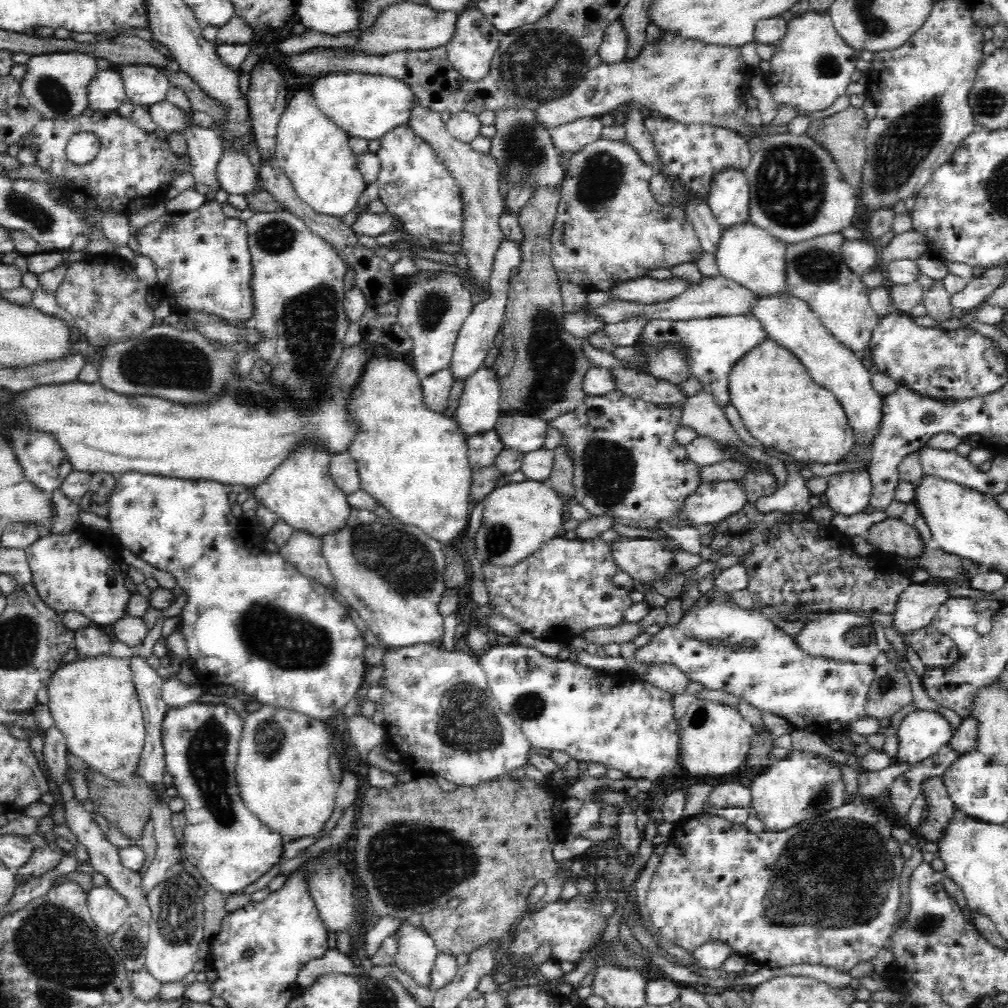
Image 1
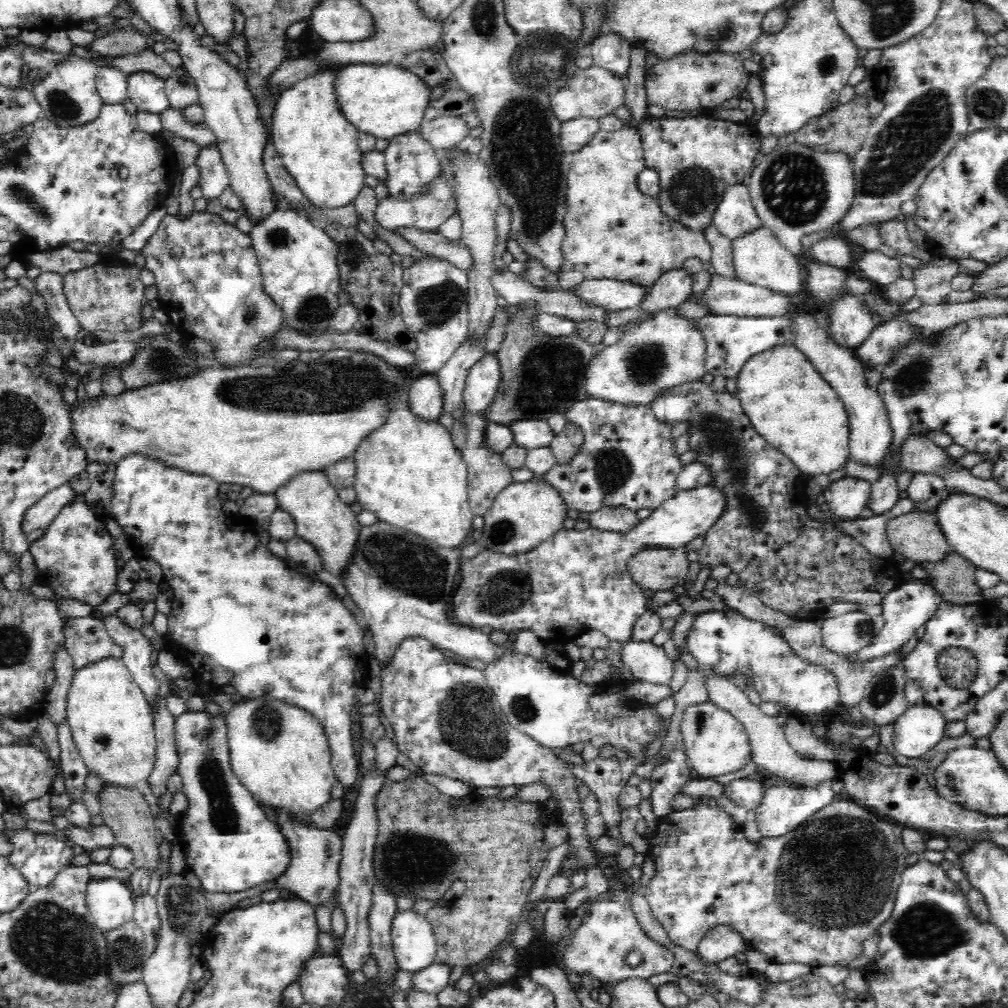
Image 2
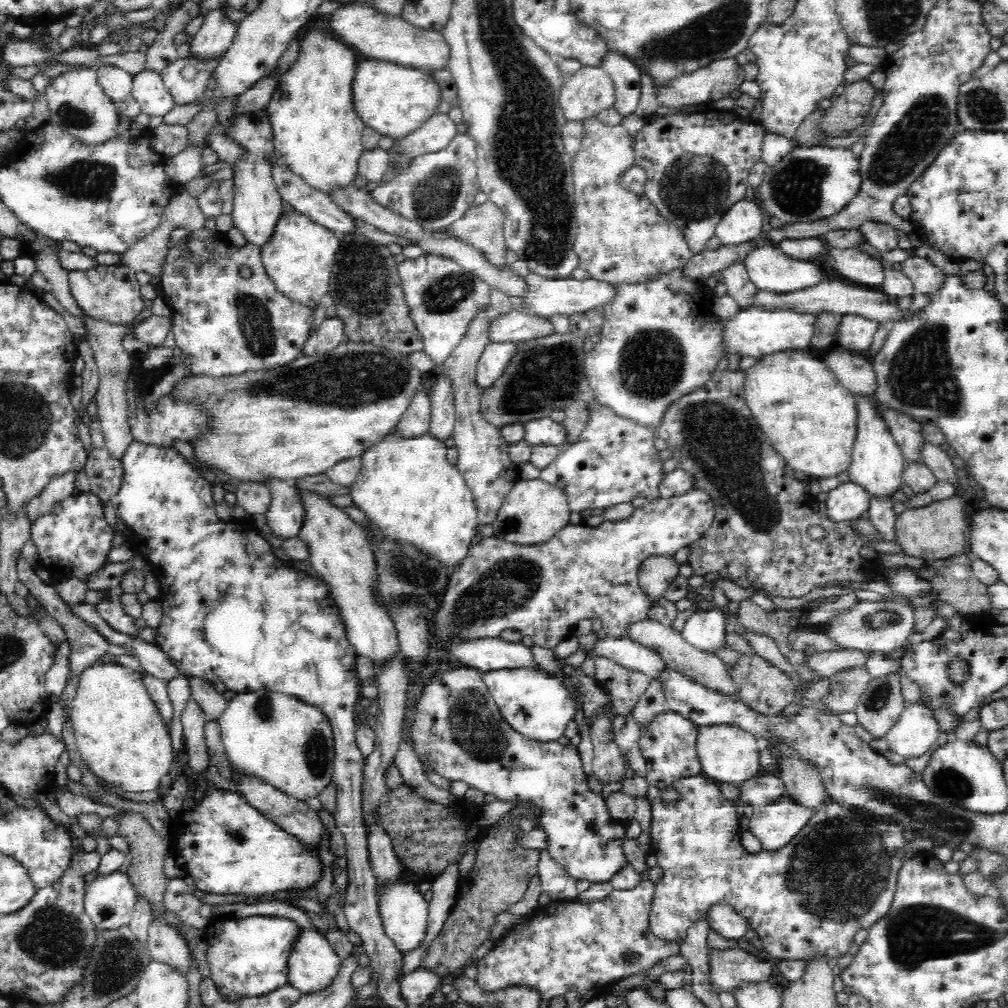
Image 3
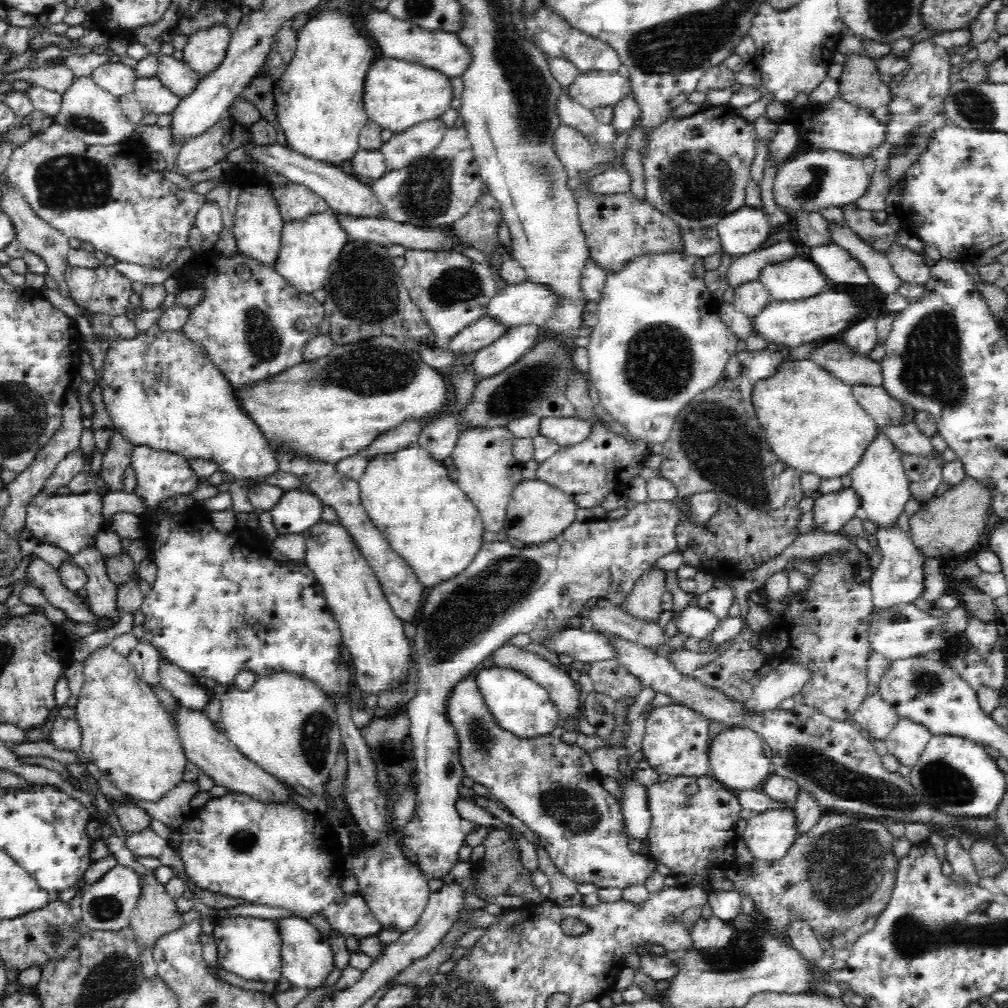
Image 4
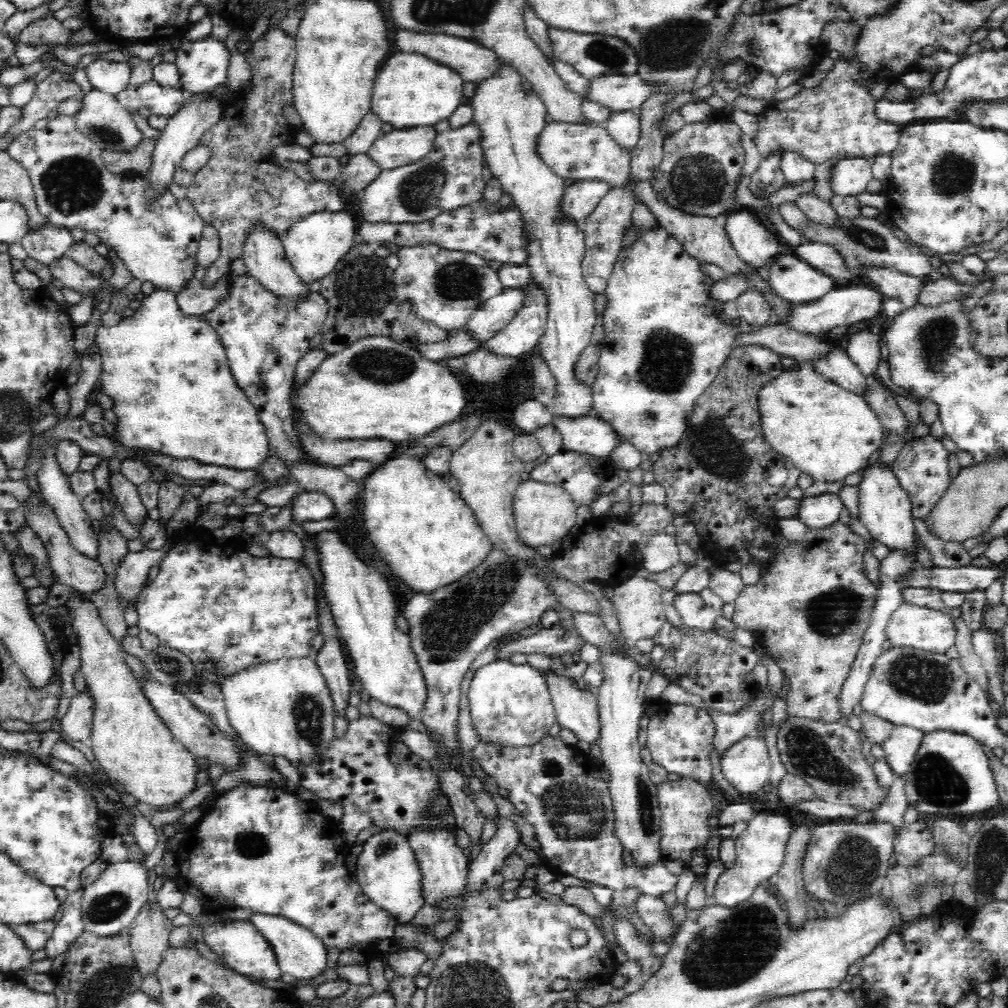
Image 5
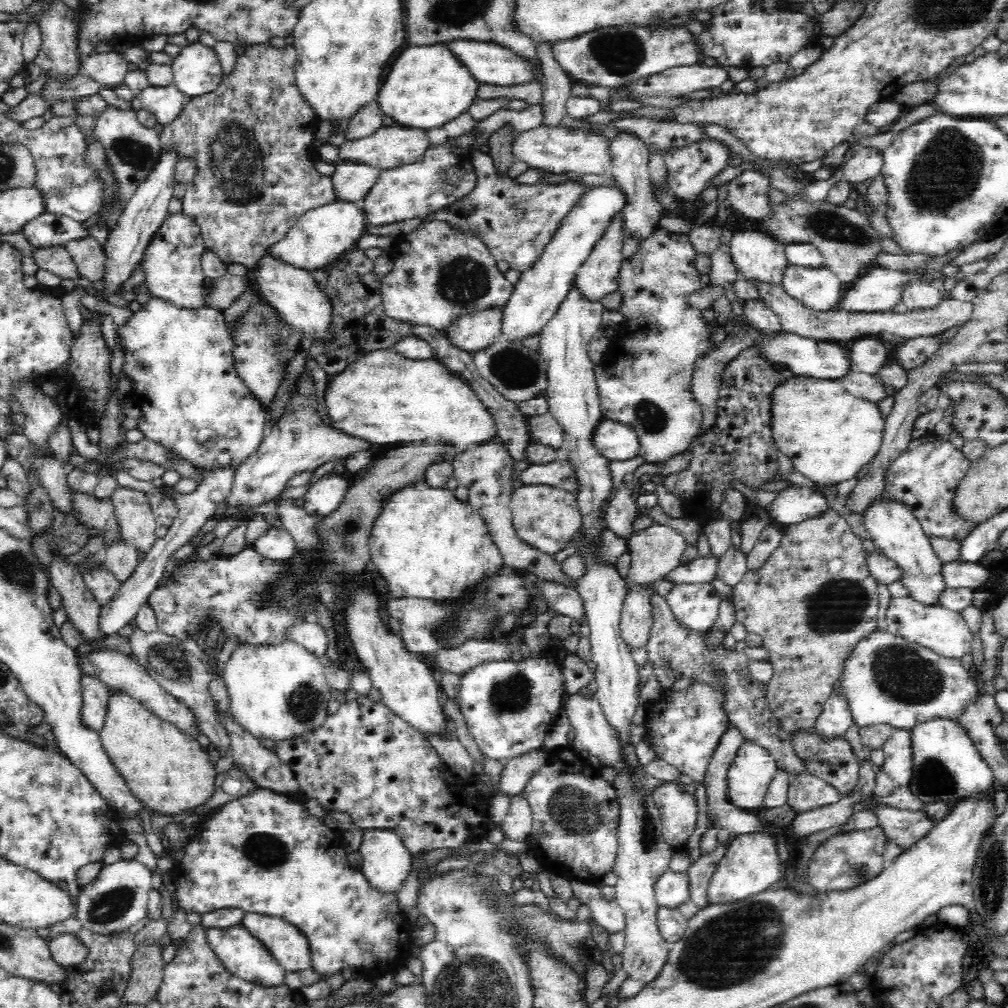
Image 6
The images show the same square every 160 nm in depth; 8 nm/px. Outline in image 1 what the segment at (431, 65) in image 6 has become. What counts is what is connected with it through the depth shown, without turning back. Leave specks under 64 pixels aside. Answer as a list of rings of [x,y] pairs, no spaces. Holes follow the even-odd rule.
[[[332,73],[312,79],[309,83],[320,113],[340,126],[349,138],[376,140],[383,138],[392,128],[406,125],[415,98],[404,81],[384,75]]]

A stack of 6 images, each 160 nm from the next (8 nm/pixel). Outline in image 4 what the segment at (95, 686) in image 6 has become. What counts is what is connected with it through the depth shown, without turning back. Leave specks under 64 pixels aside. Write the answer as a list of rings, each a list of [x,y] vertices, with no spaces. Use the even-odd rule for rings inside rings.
[[[76,713],[68,718],[57,714],[52,721],[52,729],[47,741],[60,751],[76,752],[81,749],[82,727],[78,723]]]

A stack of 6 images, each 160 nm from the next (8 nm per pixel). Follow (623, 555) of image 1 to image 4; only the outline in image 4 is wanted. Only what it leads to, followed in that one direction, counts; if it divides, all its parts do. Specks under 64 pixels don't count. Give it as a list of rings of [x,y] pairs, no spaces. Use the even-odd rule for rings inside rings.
[[[653,567],[634,583],[632,590],[623,598],[619,607],[625,614],[646,624],[658,624],[665,591],[665,573]]]

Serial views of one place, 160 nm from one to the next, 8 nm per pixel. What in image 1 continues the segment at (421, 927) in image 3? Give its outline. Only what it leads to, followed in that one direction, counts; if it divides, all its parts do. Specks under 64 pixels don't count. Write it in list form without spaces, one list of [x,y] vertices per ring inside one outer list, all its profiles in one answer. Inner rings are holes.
[[[406,922],[397,929],[395,936],[399,944],[394,960],[397,968],[412,977],[416,986],[426,987],[434,994],[437,990],[431,985],[431,970],[439,952],[432,937],[428,937],[423,928]]]

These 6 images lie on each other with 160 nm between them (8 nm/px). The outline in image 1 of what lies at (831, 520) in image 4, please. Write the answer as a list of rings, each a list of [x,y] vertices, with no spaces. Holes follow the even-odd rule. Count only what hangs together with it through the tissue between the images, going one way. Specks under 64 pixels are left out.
[[[866,469],[834,473],[829,476],[825,494],[834,513],[852,516],[868,506],[872,479]]]

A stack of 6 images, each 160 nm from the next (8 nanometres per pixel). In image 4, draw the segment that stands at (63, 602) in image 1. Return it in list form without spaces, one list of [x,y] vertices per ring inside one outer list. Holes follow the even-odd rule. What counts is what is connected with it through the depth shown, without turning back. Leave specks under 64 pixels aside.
[[[96,489],[75,495],[66,492],[48,494],[40,491],[28,501],[25,508],[25,526],[32,536],[60,547],[70,555],[89,543],[105,525],[101,520],[101,497]]]

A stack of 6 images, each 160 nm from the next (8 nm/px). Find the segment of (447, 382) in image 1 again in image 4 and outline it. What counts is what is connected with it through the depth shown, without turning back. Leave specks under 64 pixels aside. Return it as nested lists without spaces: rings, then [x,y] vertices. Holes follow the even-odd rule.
[[[405,421],[402,426],[388,430],[375,438],[362,452],[370,459],[378,454],[394,454],[412,443],[416,443],[424,424],[414,421]]]

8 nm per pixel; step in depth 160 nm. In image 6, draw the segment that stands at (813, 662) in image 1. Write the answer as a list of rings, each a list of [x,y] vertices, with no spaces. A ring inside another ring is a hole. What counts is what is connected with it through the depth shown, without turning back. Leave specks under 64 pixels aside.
[[[681,582],[666,596],[678,625],[690,633],[705,633],[718,616],[720,594],[710,582]]]

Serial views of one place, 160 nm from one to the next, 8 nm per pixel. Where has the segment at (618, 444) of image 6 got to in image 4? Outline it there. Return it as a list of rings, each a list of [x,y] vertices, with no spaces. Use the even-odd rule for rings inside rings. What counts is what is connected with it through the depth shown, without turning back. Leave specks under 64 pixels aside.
[[[543,418],[540,434],[554,440],[561,448],[576,446],[590,438],[593,423],[582,418]]]

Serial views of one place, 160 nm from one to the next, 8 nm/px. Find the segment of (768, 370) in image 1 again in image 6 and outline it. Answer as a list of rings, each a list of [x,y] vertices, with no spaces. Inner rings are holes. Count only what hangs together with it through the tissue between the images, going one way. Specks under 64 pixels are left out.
[[[794,376],[772,392],[772,436],[776,447],[784,453],[800,474],[818,484],[836,485],[854,478],[880,450],[884,434],[884,418],[877,403],[851,395],[837,380]]]

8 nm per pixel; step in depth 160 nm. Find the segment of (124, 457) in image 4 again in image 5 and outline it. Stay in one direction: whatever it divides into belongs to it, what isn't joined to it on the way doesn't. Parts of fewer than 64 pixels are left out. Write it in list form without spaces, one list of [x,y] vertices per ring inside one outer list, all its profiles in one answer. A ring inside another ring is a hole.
[[[120,469],[108,478],[108,482],[115,494],[121,511],[125,514],[128,524],[135,528],[136,532],[142,532],[144,522],[148,520],[148,510],[140,500],[137,486],[132,484]]]

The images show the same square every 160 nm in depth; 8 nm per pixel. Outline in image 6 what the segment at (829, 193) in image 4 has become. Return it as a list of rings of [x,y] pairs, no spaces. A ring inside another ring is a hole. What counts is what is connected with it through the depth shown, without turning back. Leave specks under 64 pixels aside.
[[[864,147],[857,151],[852,151],[846,157],[842,167],[845,171],[843,179],[847,180],[852,186],[867,179],[873,180],[880,174],[883,163],[882,150]]]

